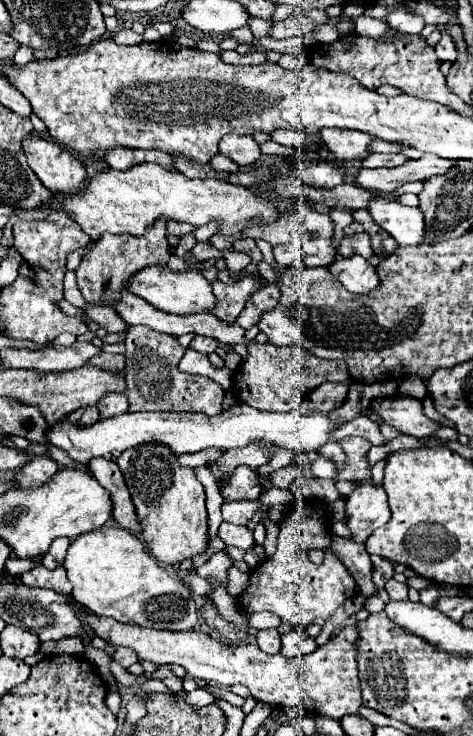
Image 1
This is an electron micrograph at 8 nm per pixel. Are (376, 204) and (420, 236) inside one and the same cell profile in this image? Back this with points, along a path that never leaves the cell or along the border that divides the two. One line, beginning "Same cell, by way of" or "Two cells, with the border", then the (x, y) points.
Same cell, by way of (419, 232)

